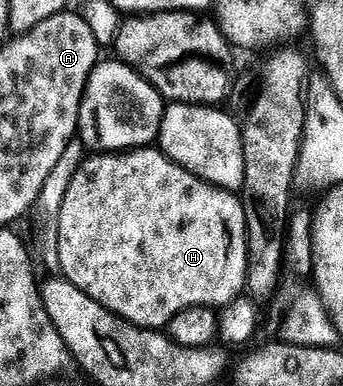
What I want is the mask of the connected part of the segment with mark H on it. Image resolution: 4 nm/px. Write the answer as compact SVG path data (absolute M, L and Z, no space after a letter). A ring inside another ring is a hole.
M160 147L134 148L128 152L112 154L93 154L85 158L78 166L78 172L71 178L66 197L63 198L62 209L56 219L57 260L61 263L60 275L71 281L83 294L95 298L95 302L102 304L107 310L119 314L127 322L137 324L140 328L154 330L168 329L171 318L191 306L224 309L226 304L236 300L245 292L247 278L247 230L245 229L245 206L240 195L224 188L217 188L213 184L201 180L191 174L183 166L170 160Z

